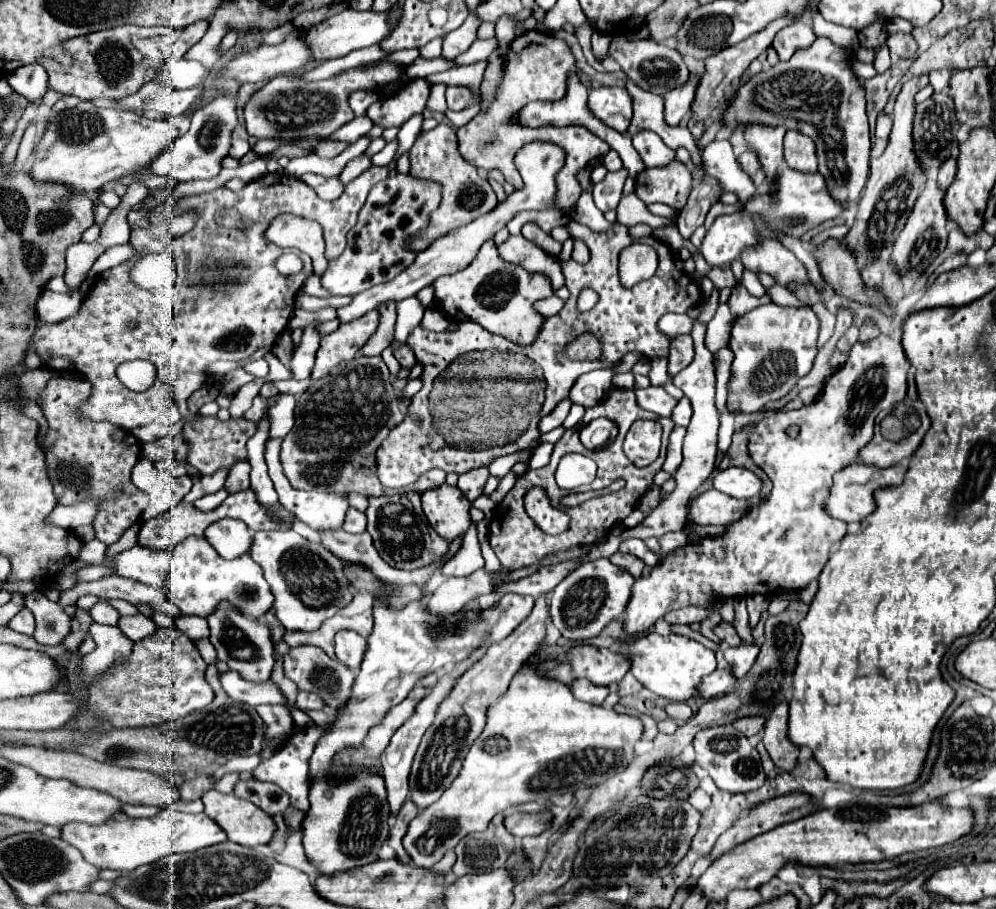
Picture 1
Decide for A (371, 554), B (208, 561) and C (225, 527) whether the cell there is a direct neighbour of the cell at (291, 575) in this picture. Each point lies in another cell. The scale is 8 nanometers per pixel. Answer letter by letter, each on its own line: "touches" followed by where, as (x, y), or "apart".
A: touches (332, 552)
B: touches (264, 577)
C: touches (252, 541)

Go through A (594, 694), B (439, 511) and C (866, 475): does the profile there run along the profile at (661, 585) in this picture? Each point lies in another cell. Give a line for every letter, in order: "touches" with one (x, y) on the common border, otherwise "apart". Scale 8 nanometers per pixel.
A: apart
B: apart
C: touches (828, 495)

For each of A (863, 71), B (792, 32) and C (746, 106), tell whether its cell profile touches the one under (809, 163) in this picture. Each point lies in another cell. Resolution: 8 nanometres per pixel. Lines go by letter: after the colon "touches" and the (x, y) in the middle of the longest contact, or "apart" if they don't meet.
A: apart
B: apart
C: touches (812, 140)

